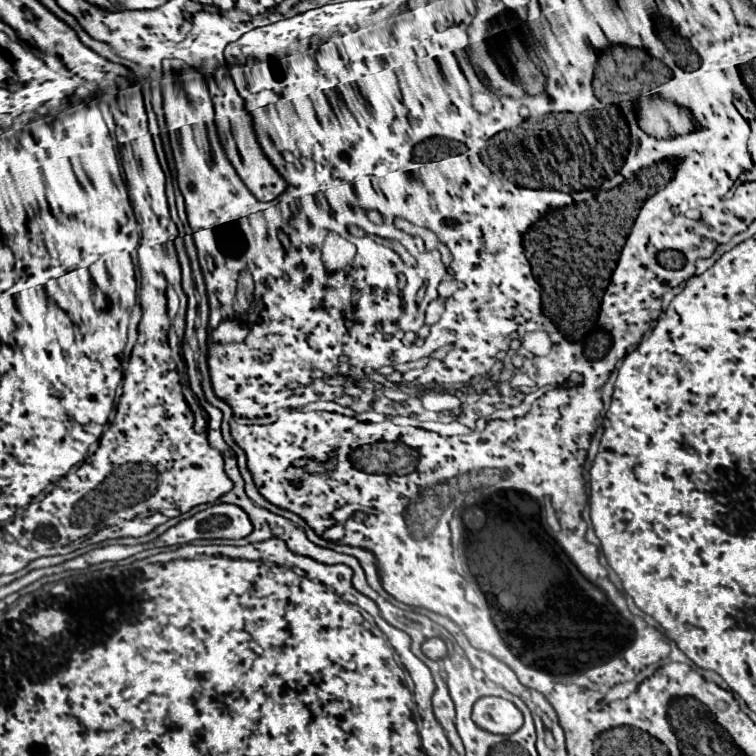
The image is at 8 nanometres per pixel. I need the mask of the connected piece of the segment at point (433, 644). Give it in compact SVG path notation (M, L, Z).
M426 639L422 643L422 653L430 659L442 659L446 657L446 645L442 639Z

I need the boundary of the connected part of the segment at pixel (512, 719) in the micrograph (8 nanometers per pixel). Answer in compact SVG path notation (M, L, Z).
M480 697L474 703L472 719L478 727L498 735L510 735L522 727L522 713L502 697Z

